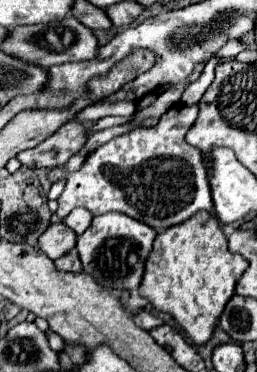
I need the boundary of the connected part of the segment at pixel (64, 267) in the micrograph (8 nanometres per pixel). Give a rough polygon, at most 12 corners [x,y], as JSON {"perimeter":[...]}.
{"perimeter":[[76,252],[54,260],[56,268],[62,272],[82,272],[82,262]]}

